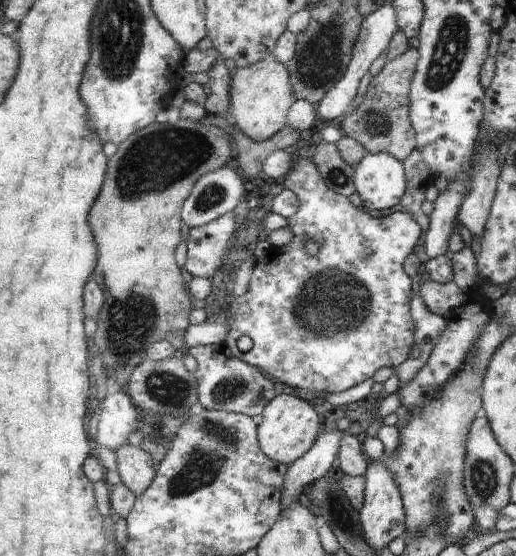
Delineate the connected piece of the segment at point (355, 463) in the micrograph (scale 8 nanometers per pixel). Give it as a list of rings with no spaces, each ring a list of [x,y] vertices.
[[[350,433],[344,435],[339,459],[340,473],[352,476],[365,476],[371,465],[371,460],[364,449],[364,443]]]

